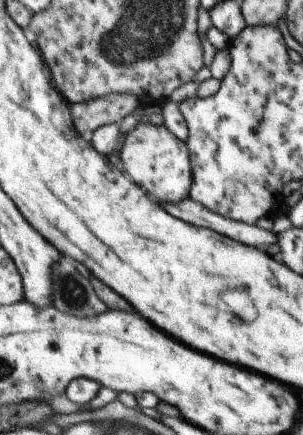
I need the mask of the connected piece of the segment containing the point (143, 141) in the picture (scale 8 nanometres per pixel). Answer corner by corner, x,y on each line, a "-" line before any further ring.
141,121
126,134
121,147
121,168
141,184
157,202
179,202
188,197
192,180
186,144
175,138
163,124

